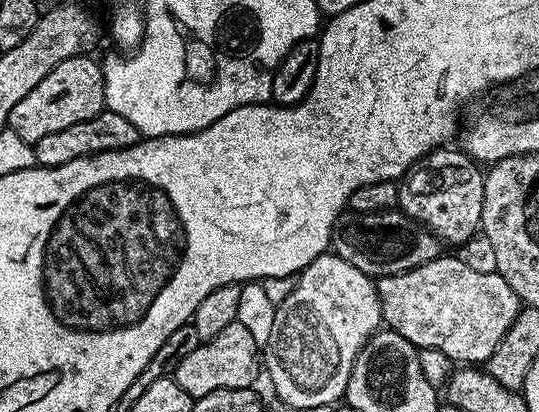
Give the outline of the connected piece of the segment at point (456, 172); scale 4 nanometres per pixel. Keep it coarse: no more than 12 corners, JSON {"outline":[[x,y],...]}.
{"outline":[[440,146],[399,184],[399,208],[444,245],[483,222],[484,169]]}

